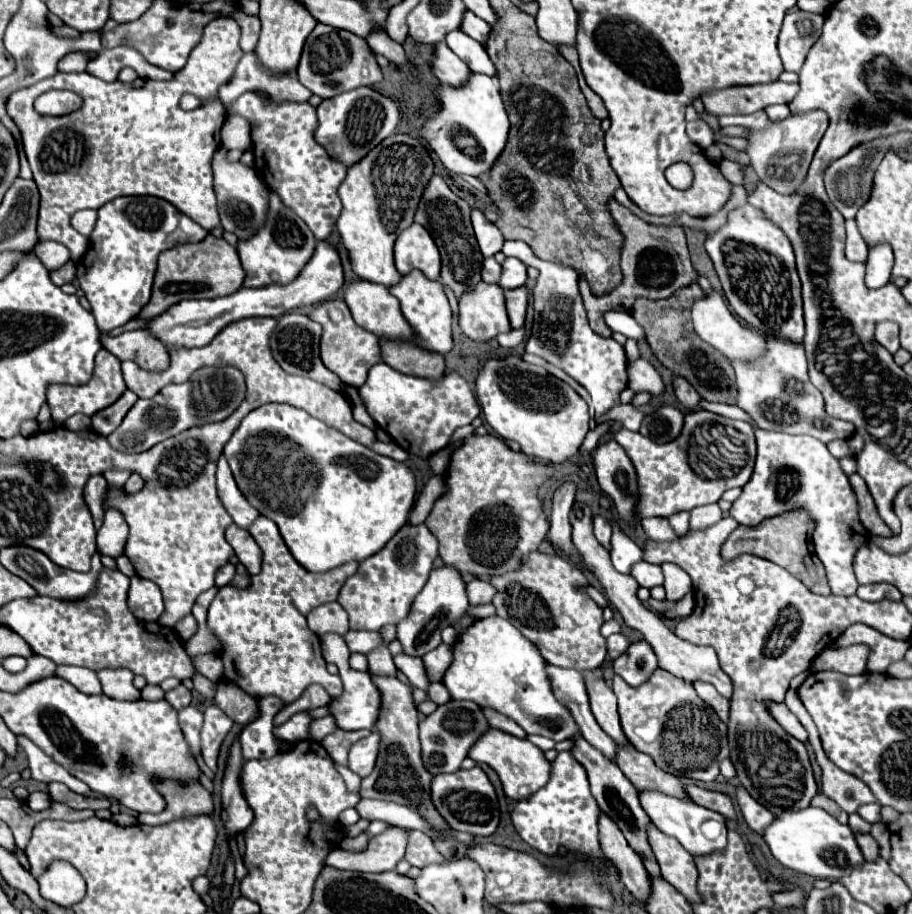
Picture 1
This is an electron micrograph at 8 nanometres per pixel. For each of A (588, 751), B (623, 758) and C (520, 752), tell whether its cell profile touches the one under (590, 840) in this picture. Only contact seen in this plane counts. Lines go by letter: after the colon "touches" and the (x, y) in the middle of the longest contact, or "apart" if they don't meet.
A: touches (588, 780)
B: apart
C: touches (540, 788)

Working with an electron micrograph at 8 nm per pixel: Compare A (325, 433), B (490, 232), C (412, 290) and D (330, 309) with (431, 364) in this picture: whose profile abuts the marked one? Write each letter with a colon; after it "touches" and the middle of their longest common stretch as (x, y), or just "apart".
A: apart
B: apart
C: touches (430, 350)
D: touches (380, 350)

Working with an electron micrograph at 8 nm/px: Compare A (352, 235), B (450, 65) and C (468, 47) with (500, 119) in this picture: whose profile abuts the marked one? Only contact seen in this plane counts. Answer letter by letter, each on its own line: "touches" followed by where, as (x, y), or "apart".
A: touches (427, 146)
B: touches (456, 86)
C: touches (484, 74)

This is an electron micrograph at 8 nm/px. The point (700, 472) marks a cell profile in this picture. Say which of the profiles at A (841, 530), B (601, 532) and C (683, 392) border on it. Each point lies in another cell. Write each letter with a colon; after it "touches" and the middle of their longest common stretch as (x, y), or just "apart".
A: touches (755, 457)
B: apart
C: touches (692, 410)

